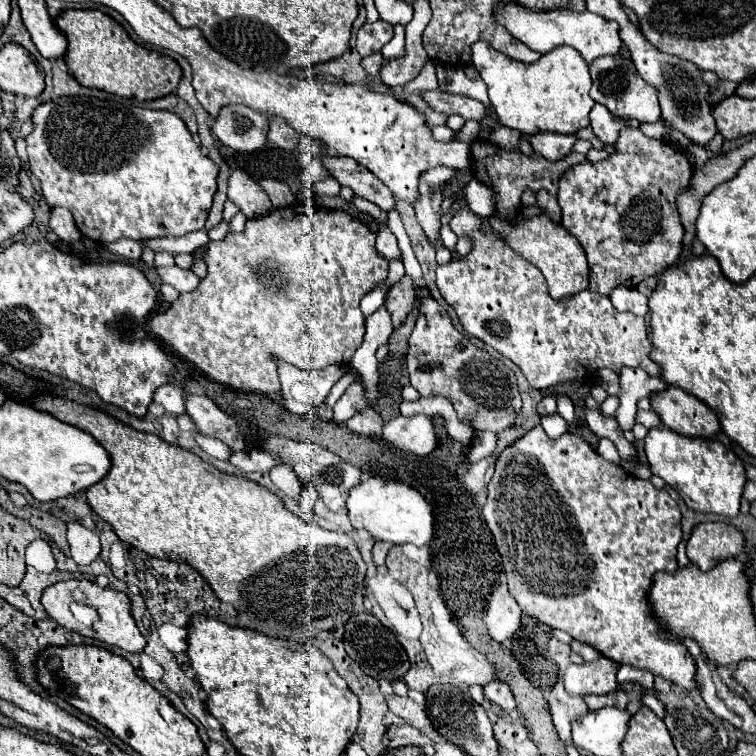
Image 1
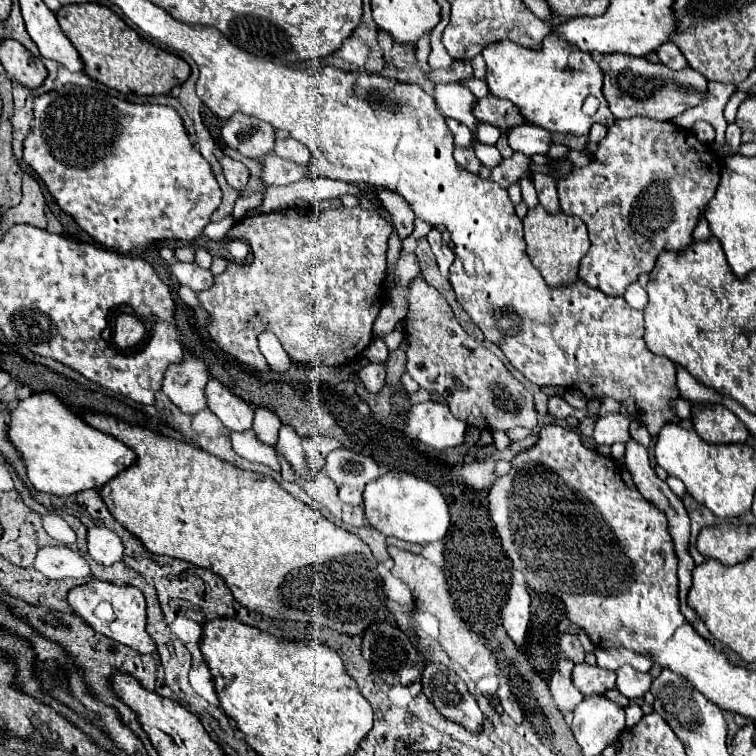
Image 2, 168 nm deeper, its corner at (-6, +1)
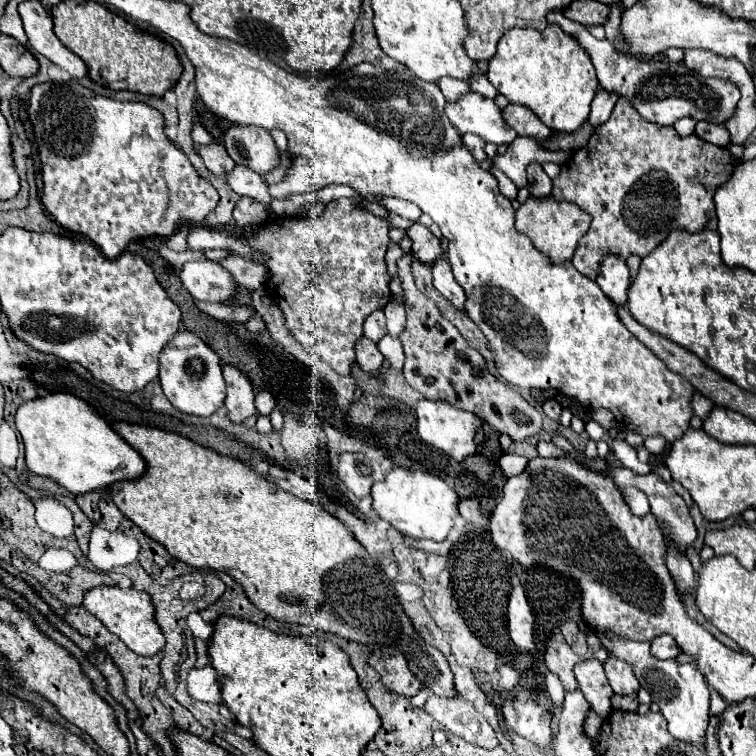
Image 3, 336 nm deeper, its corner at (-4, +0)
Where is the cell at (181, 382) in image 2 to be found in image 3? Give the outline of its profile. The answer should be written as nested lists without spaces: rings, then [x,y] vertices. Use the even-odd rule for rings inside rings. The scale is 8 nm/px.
[[[178,332],[174,340],[160,354],[160,384],[170,404],[192,416],[212,416],[222,406],[226,396],[226,384],[222,378],[222,366],[216,352],[206,346],[192,332]]]

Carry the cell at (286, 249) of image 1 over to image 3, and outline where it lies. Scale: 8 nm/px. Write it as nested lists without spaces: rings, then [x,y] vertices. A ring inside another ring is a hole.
[[[336,198],[326,204],[322,216],[292,216],[278,218],[256,228],[248,246],[254,252],[266,256],[266,260],[252,258],[256,264],[270,268],[268,290],[272,300],[282,308],[286,328],[292,338],[308,352],[316,354],[332,370],[342,376],[350,374],[350,364],[354,362],[354,346],[362,338],[362,324],[374,312],[390,302],[390,276],[386,272],[384,254],[388,248],[388,222],[364,210],[358,210],[350,198]]]

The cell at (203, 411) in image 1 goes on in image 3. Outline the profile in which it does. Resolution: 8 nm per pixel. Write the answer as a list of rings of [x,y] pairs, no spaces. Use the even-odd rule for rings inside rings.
[[[224,366],[224,380],[226,380],[226,400],[224,406],[228,408],[228,418],[234,424],[242,424],[248,416],[256,414],[254,408],[254,392],[250,380],[234,366]]]

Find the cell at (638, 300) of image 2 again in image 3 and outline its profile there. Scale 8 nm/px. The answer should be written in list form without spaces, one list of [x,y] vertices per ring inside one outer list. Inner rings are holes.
[[[606,256],[604,266],[600,270],[598,286],[606,292],[606,296],[616,304],[626,308],[628,304],[628,288],[630,288],[630,274],[624,260],[616,260],[614,256]]]

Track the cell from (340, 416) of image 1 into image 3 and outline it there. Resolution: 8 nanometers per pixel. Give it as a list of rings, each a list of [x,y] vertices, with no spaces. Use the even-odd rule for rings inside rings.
[[[360,338],[356,344],[356,360],[364,372],[376,374],[382,368],[384,356],[380,354],[380,350],[376,348],[376,344],[372,340]]]

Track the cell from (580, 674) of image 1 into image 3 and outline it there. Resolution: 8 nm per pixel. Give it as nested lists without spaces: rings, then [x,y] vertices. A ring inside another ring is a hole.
[[[594,658],[582,660],[580,664],[574,666],[574,674],[578,680],[578,688],[582,690],[584,698],[590,702],[592,710],[600,718],[608,718],[612,712],[612,706],[610,706],[612,688],[606,680],[606,672],[604,672],[602,664]]]

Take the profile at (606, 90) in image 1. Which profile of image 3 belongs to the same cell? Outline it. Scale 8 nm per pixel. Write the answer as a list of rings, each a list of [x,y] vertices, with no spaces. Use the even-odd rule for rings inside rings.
[[[550,10],[546,14],[546,20],[548,24],[556,24],[566,34],[574,36],[578,44],[586,50],[596,68],[600,88],[630,100],[630,104],[638,110],[638,114],[648,122],[674,124],[676,120],[690,116],[694,120],[712,120],[716,124],[724,124],[732,116],[740,100],[740,90],[736,88],[736,84],[720,78],[704,78],[688,70],[684,64],[670,64],[664,58],[654,58],[650,62],[632,60],[628,54],[618,52],[612,46],[612,42],[596,40],[582,24],[568,20],[560,10]]]

